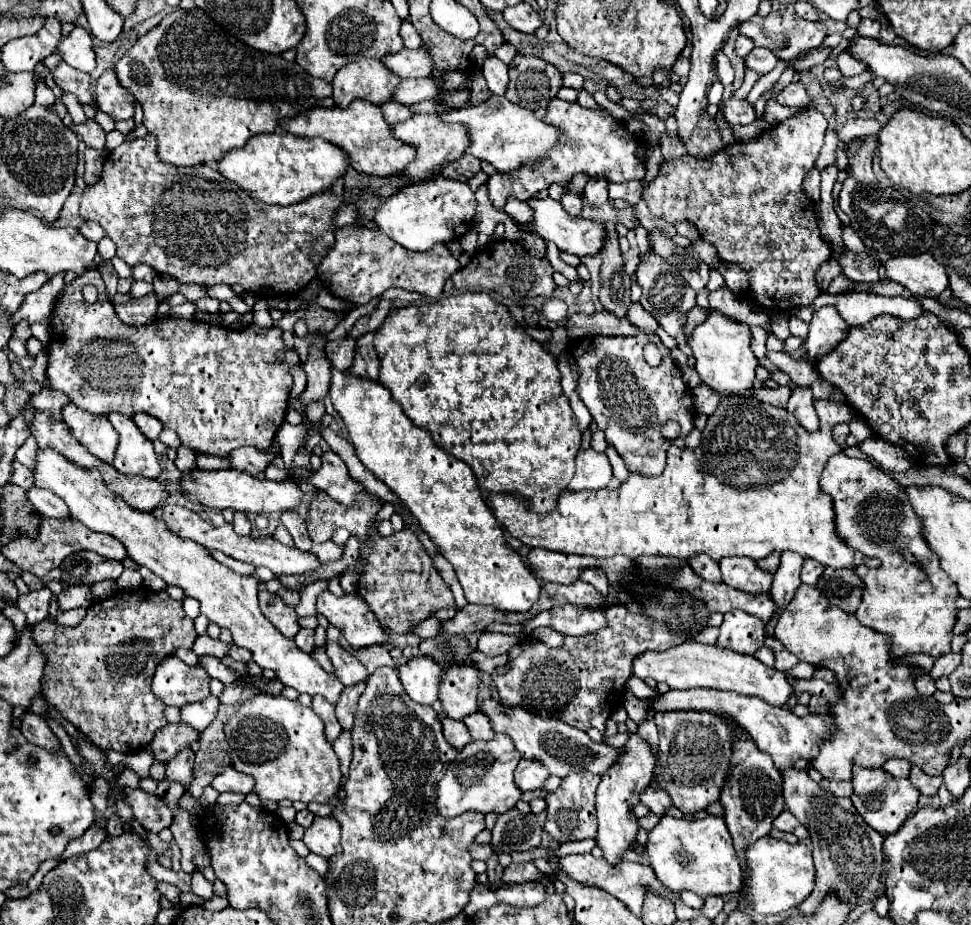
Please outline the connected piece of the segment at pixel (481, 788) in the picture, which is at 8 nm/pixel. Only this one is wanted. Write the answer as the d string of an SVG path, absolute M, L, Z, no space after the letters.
M495 734L493 740L475 740L467 744L447 768L443 780L437 784L439 812L447 818L453 818L467 810L503 814L509 808L515 808L521 790L513 782L513 770L517 768L519 760L521 756L507 734Z

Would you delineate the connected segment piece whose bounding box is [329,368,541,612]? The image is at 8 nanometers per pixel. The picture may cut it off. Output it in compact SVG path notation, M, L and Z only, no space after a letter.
M333 368L329 398L333 408L345 422L345 428L349 432L349 438L355 446L359 460L365 464L369 472L373 472L383 484L387 484L405 502L411 514L419 520L421 528L437 544L439 552L453 564L467 602L493 604L505 612L527 612L537 602L541 586L531 574L531 570L527 570L521 556L505 542L499 522L495 520L491 508L487 506L479 486L475 484L475 474L471 472L471 468L461 460L457 460L455 456L451 456L449 452L443 452L443 448L439 448L431 440L427 428L415 426L405 416L401 406L393 400L391 392L385 386L381 386L377 380L357 378L349 372L339 372L337 368Z

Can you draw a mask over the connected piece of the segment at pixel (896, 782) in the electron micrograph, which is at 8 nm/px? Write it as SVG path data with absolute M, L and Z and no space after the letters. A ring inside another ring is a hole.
M855 766L851 784L853 784L851 802L855 804L863 820L879 834L895 834L903 826L903 822L917 810L919 792L915 792L911 782L907 778L895 778L887 774L883 768Z

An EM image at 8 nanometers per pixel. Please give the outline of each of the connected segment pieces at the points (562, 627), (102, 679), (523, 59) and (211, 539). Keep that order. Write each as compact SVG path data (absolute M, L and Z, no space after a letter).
M567 604L567 606L555 606L531 618L529 622L523 624L521 632L531 636L537 628L551 626L565 636L567 634L581 636L581 634L589 634L603 628L603 624L607 624L603 608L571 608L571 604Z
M118 592L116 595L89 606L83 622L73 628L43 620L33 626L33 640L45 656L43 694L81 734L91 738L99 748L117 750L123 754L137 752L147 746L155 732L167 726L163 716L165 704L151 694L151 676L161 658L175 654L177 648L191 648L197 638L193 620L185 616L179 600L161 592L147 592L145 596Z
M517 54L509 66L509 88L505 98L511 104L537 110L545 108L563 86L561 72L537 56Z
M161 506L157 510L153 510L155 516L159 516L161 520L165 520L167 528L171 528L177 536L183 536L183 538L191 538L199 544L203 544L205 548L209 550L221 550L223 554L235 558L235 560L241 560L241 562L247 562L247 564L253 564L253 566L265 566L269 568L275 576L281 576L281 574L303 574L303 572L311 572L315 568L321 568L323 564L311 554L311 552L303 552L299 548L289 548L289 546L283 546L281 542L273 540L271 536L257 537L250 536L237 536L235 534L233 524L223 524L221 528L213 528L209 520L203 520L197 512L193 510L187 510L187 508L181 508L179 510L175 506Z

